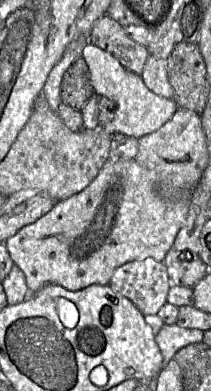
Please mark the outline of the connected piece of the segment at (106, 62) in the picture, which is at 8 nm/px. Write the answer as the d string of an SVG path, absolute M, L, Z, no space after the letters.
M89 42L82 51L82 57L88 66L95 94L113 100L117 105L112 122L102 126L111 136L122 133L127 137L140 138L159 129L176 112L178 106L173 99L150 91L141 75L125 69L109 52Z

